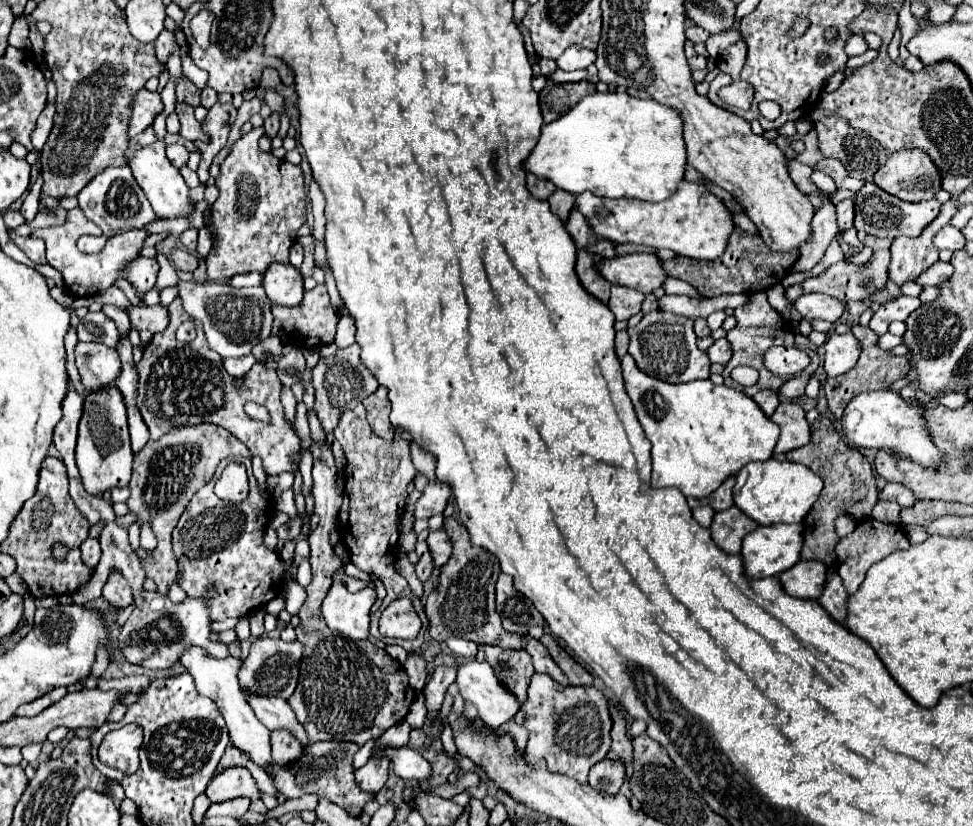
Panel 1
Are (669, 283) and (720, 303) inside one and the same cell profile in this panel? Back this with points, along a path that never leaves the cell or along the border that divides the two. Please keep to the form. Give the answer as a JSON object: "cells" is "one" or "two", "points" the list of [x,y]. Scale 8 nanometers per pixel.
{"cells":"two","points":[[665,294],[685,294],[691,297],[698,297]]}

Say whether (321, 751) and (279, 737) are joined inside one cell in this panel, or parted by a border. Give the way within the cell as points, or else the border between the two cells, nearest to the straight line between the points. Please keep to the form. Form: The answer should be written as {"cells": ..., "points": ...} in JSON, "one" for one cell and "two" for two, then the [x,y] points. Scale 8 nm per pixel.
{"cells":"two","points":[[273,763],[276,763],[278,766],[281,766],[282,768],[287,768],[288,766],[291,766],[294,762],[297,762],[302,757],[303,751]]}

